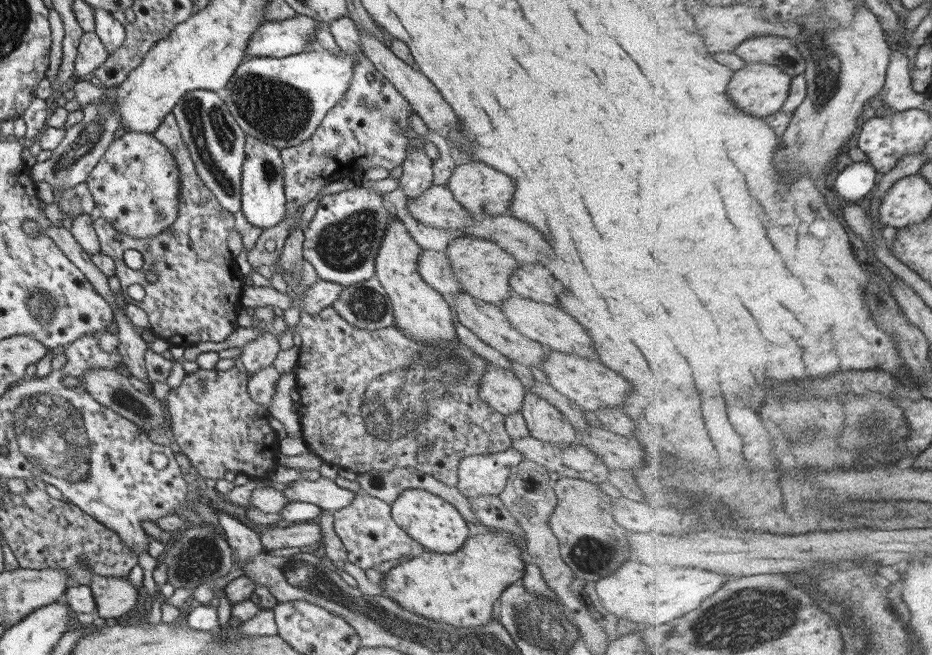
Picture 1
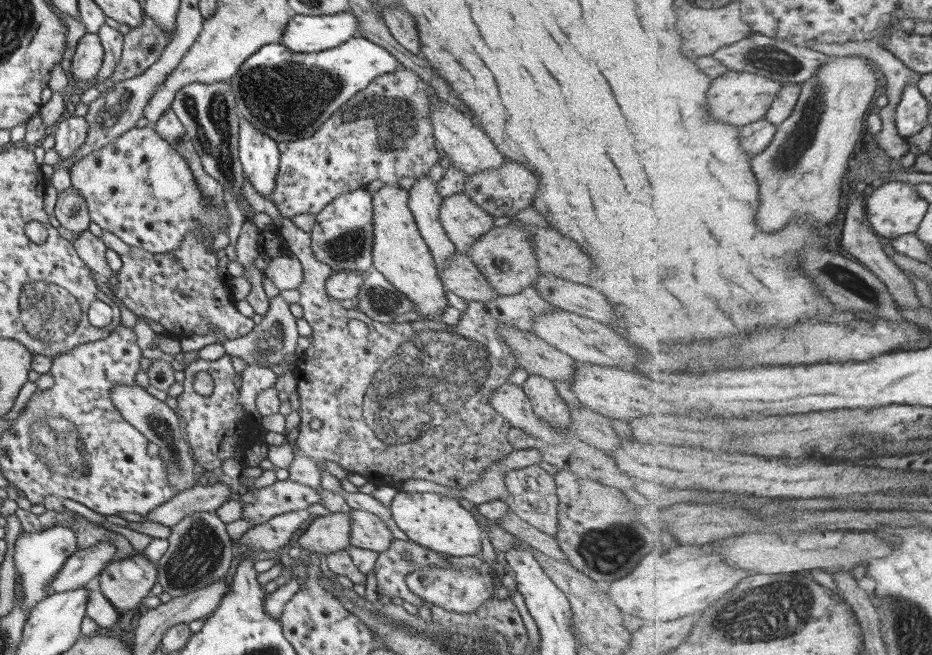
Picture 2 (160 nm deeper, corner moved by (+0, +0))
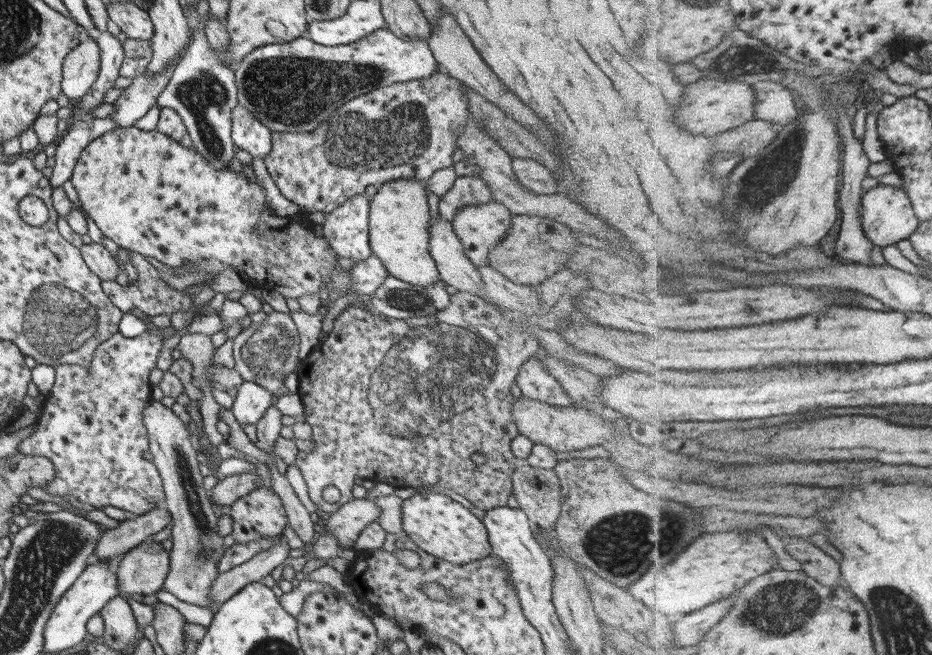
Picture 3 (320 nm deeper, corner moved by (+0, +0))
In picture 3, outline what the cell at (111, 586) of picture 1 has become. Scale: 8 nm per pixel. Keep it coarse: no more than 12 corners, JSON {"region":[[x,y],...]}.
{"region":[[145,539],[117,565],[118,595],[162,587],[169,553]]}

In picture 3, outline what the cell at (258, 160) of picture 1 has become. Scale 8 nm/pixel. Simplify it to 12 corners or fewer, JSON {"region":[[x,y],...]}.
{"region":[[239,104],[231,109],[235,146],[262,160],[271,131]]}

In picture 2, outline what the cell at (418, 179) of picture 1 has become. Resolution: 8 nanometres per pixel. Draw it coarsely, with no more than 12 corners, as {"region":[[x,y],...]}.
{"region":[[428,174],[407,190],[408,207],[432,259],[456,250],[438,219],[442,198]]}

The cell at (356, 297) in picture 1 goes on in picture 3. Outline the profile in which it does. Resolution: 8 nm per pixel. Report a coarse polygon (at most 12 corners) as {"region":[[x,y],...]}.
{"region":[[387,276],[371,310],[387,318],[427,317],[449,304],[443,281],[428,287]]}

